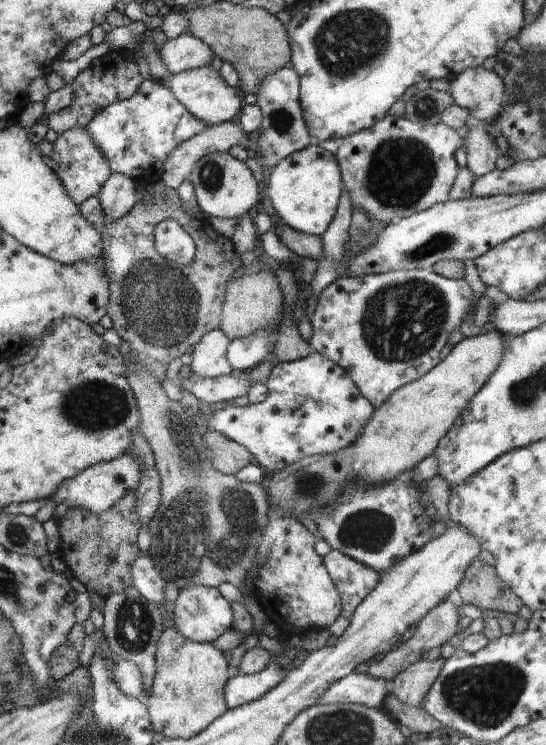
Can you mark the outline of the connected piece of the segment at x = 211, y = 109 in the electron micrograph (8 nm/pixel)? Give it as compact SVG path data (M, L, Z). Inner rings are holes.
M207 65L198 69L189 69L179 74L172 75L167 88L174 97L197 120L208 125L220 125L237 118L244 106L243 94L239 88L226 83L218 70Z

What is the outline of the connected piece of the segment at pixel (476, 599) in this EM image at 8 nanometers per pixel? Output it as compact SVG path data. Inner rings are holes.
M477 557L466 570L458 592L466 604L472 604L470 618L478 618L480 610L494 610L515 614L522 606L521 601L496 575L494 566L488 566Z

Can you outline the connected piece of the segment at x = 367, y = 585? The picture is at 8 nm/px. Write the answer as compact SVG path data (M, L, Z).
M332 549L323 559L324 567L338 592L341 599L342 615L350 619L354 610L360 602L378 585L380 576L378 572L368 566L341 554L338 550Z

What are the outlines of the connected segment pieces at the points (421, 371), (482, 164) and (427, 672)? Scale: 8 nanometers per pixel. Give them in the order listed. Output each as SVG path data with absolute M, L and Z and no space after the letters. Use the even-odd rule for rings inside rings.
M401 269L360 277L338 277L337 280L334 280L332 284L326 286L321 291L321 295L318 295L318 304L316 304L316 310L314 310L314 314L311 317L314 333L312 338L310 338L309 344L313 352L322 354L325 358L332 360L337 366L340 366L340 369L343 369L350 376L350 379L356 384L358 391L372 404L373 408L380 407L396 390L399 390L407 383L420 379L441 362L440 351L448 343L451 331L456 327L460 327L464 319L475 317L474 313L471 316L468 314L472 296L471 286L464 279L443 278L432 272L432 270L427 271L426 269Z
M479 127L474 129L464 142L468 158L467 168L475 177L490 173L495 169L495 162L502 153L494 140Z
M444 646L448 650L437 660L420 660L390 682L390 690L400 702L412 707L421 707L423 699L429 694L430 688L438 679L445 661L454 653L454 646Z

